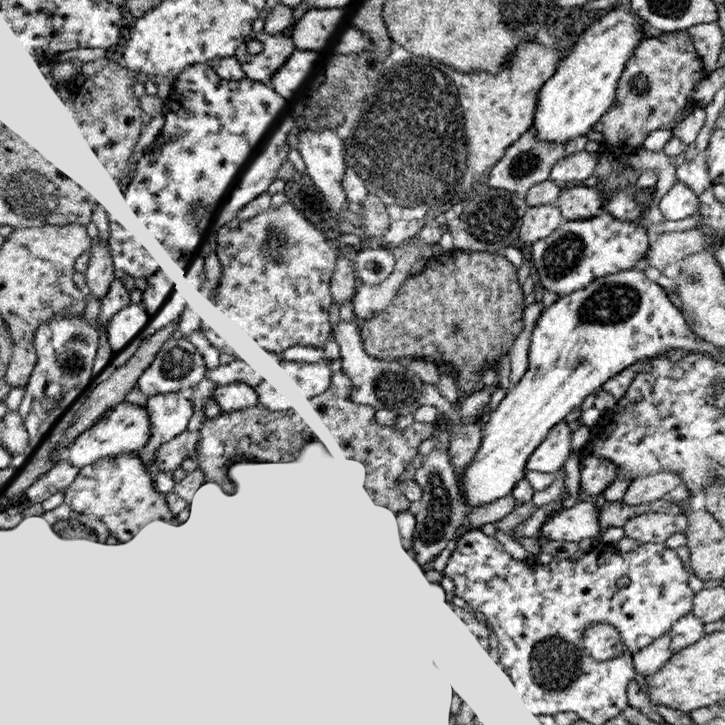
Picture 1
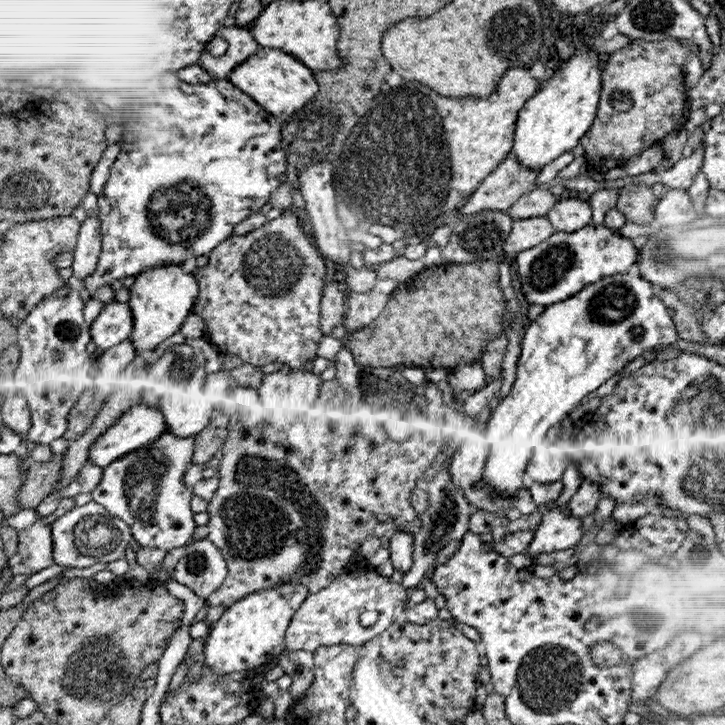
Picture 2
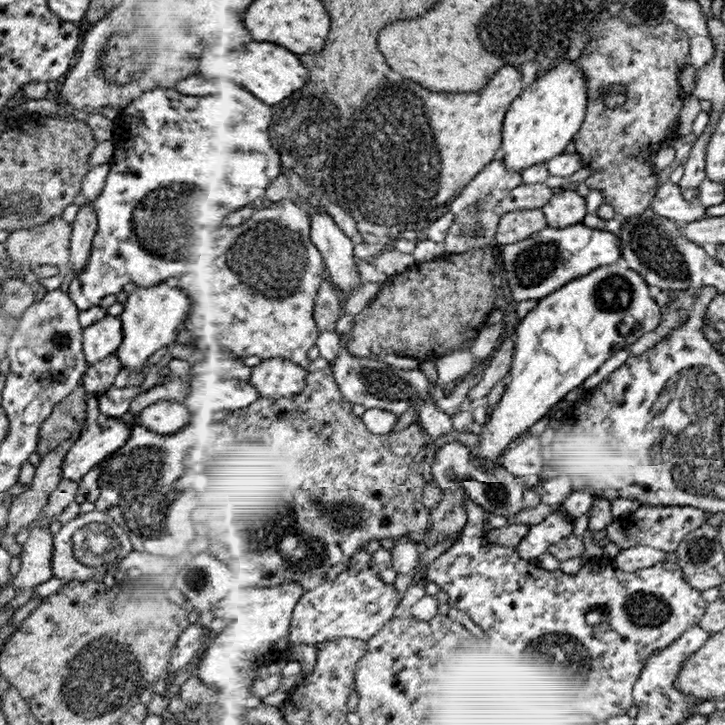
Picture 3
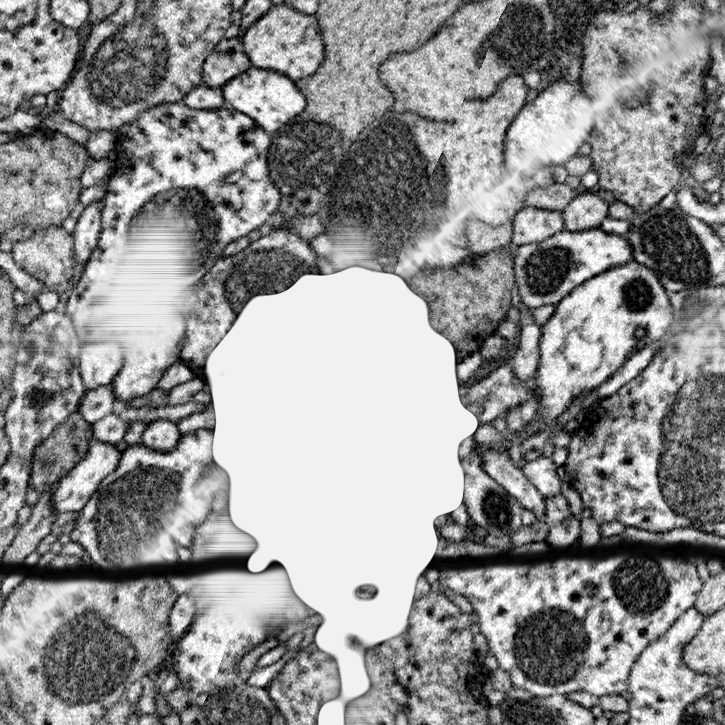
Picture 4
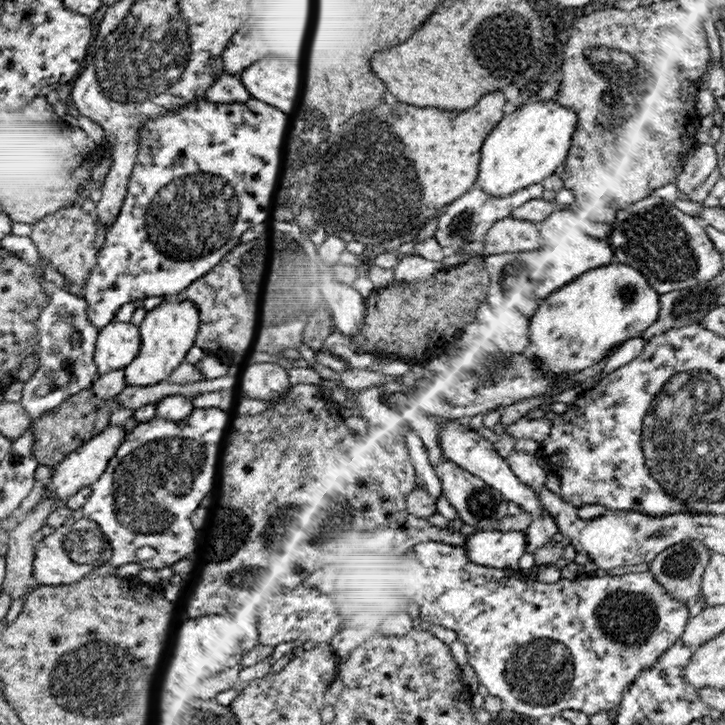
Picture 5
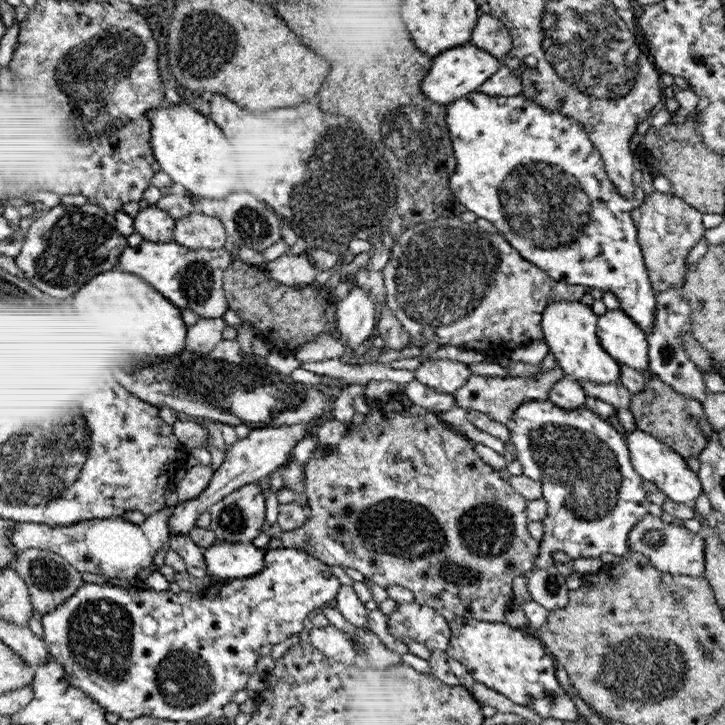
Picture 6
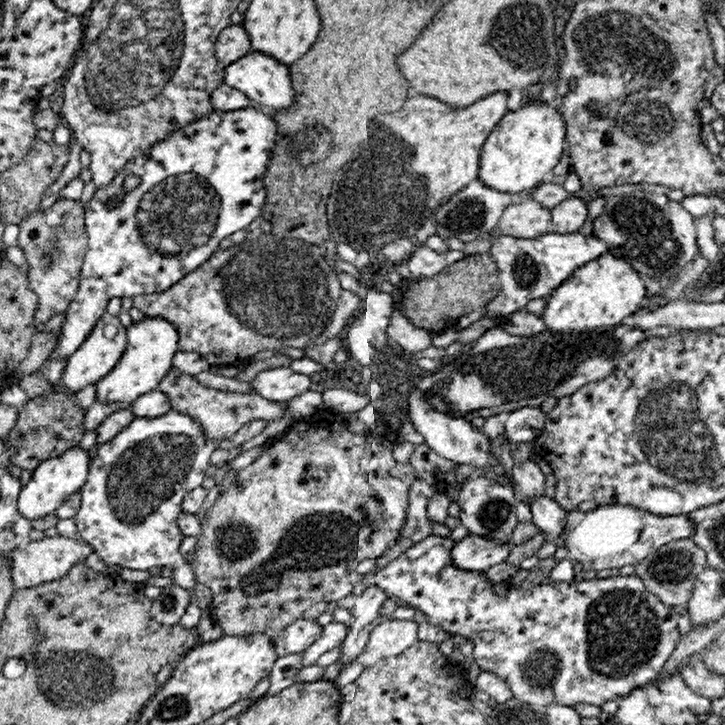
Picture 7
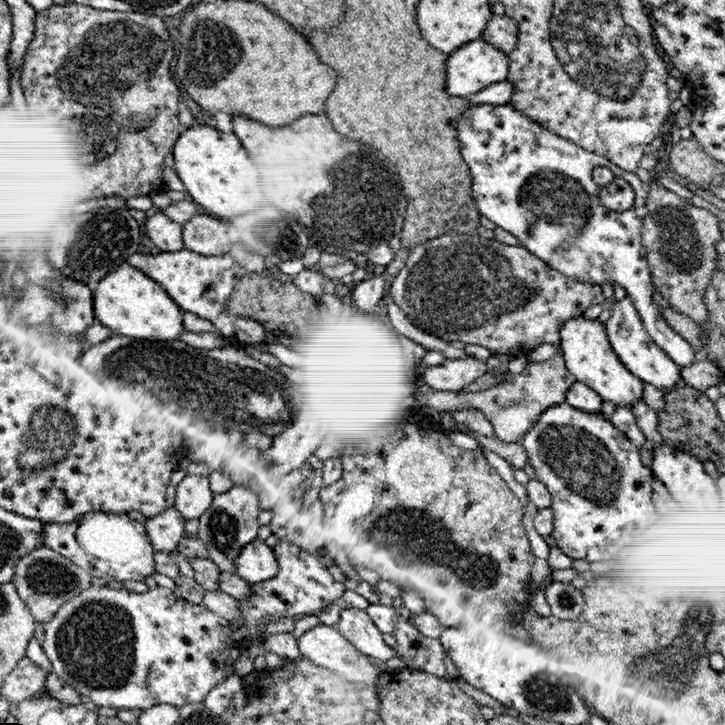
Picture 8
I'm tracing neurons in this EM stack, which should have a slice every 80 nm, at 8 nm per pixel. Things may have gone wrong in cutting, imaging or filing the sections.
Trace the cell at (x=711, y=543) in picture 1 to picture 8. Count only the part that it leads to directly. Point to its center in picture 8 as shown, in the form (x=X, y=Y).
(x=45, y=581)

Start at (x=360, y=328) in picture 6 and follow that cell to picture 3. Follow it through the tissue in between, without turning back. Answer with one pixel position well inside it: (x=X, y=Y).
(x=339, y=251)

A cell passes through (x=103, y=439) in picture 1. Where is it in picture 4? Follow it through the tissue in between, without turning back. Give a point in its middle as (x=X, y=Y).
(x=73, y=493)

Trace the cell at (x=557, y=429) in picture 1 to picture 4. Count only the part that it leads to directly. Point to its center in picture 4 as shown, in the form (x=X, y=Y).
(x=547, y=478)

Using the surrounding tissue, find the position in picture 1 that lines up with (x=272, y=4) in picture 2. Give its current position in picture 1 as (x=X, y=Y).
(x=308, y=6)

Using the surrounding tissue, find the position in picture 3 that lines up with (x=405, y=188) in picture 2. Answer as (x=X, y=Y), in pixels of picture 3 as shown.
(x=401, y=180)

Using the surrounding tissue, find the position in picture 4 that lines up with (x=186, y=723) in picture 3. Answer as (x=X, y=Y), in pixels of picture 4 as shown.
(x=174, y=708)

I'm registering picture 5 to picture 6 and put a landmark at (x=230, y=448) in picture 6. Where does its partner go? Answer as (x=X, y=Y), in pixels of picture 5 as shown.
(x=484, y=439)

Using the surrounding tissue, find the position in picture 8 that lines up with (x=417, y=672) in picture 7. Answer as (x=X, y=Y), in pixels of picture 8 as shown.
(x=300, y=679)

